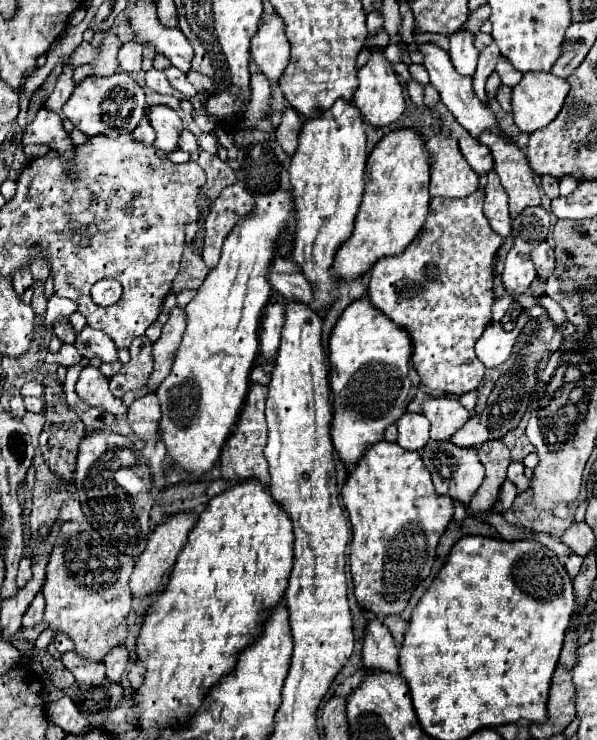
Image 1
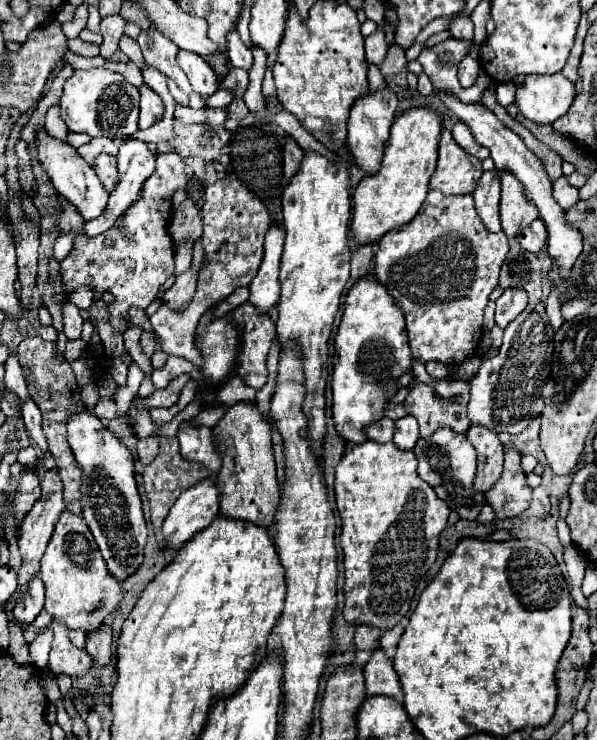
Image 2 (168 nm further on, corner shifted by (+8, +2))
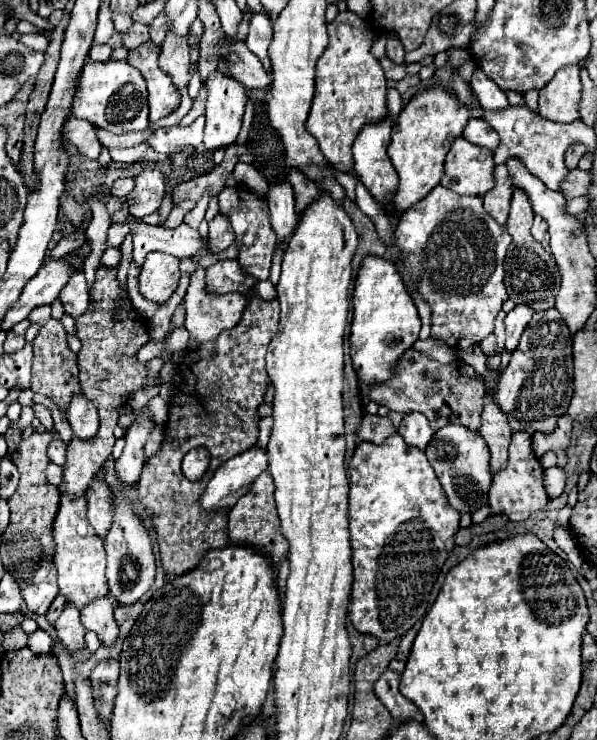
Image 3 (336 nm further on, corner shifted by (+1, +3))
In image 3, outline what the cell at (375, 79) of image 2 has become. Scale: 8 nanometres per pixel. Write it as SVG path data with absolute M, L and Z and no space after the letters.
M389 90L387 92L387 102L389 102L389 114L391 116L399 116L403 106L401 106L401 96L399 96L397 90Z

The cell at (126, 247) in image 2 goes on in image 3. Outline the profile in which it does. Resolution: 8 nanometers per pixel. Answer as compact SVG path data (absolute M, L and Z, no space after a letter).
M150 252L143 262L141 272L141 294L157 304L163 304L177 290L181 272L179 260L163 252Z

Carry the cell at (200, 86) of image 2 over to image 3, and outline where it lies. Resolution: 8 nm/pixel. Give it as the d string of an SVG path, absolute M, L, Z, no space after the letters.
M213 72L209 76L209 96L207 96L207 120L203 144L207 150L219 150L231 146L241 130L247 94L243 84L233 78Z

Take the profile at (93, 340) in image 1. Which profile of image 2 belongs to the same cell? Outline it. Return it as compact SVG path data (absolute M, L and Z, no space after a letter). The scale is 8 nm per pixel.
M64 307L64 335L68 337L68 341L80 339L82 325L84 325L84 319L80 317L80 309L78 307Z

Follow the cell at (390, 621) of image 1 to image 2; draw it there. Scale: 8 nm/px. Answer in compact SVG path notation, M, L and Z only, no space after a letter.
M402 623L402 625L396 625L394 629L386 631L386 633L380 637L380 647L386 651L386 655L388 655L390 659L392 659L394 653L396 653L396 645L398 645L398 641L400 641L402 631L404 631L404 623Z

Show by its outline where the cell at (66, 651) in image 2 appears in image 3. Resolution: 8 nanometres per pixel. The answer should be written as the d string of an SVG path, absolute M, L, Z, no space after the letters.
M67 604L53 626L65 648L71 652L85 648L85 628L79 620L79 608L75 608L75 604Z

